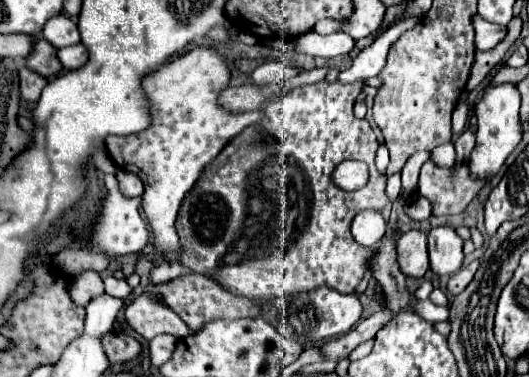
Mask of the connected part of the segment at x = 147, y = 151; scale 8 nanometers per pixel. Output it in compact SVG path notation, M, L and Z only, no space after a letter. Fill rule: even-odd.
M197 47L189 53L185 53L183 57L159 67L151 75L145 75L141 83L143 83L143 93L145 93L147 103L149 103L151 125L147 129L139 131L139 133L127 135L127 137L109 135L105 139L105 145L107 145L107 151L111 151L109 155L115 161L115 165L123 171L139 175L139 179L145 185L141 205L143 205L145 215L149 219L157 251L161 251L161 253L179 253L181 243L179 243L179 237L177 237L177 231L175 231L175 219L177 219L179 207L183 203L183 197L189 193L189 189L201 177L203 169L221 153L221 149L233 137L237 137L245 127L259 123L263 119L263 113L261 111L251 111L251 113L235 115L235 113L229 113L227 109L219 107L217 99L219 99L219 93L223 91L223 87L229 83L229 69L227 69L223 57L217 51L207 49L207 47Z

